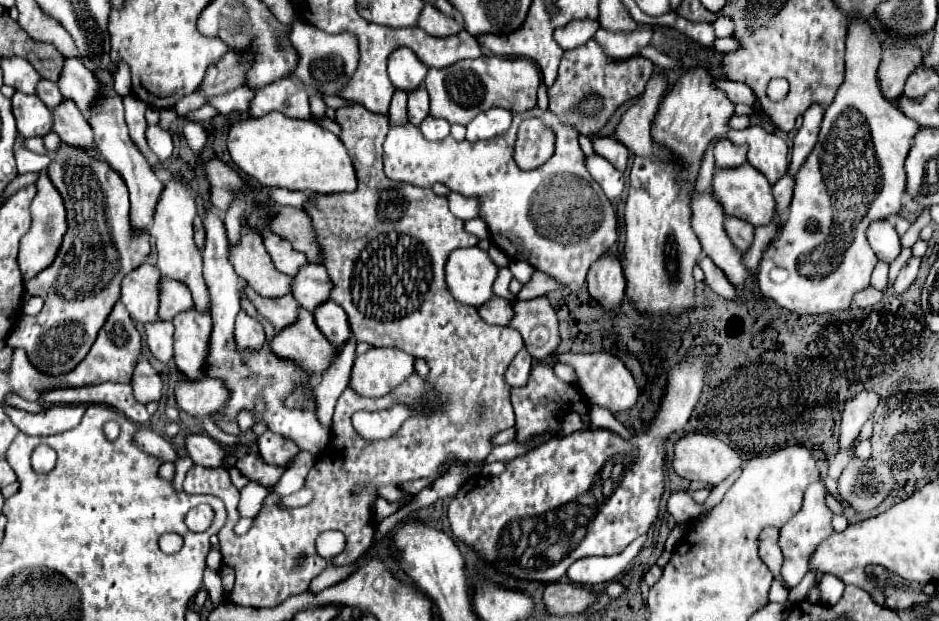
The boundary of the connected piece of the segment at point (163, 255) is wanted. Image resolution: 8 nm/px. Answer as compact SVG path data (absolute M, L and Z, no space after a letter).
M170 179L162 191L162 197L158 201L158 209L154 215L154 223L150 227L150 233L156 239L156 249L158 249L158 269L164 277L178 279L188 285L194 297L194 305L198 309L208 309L208 291L206 283L202 277L202 255L198 247L194 245L194 229L192 221L196 217L196 207L190 189L182 179Z

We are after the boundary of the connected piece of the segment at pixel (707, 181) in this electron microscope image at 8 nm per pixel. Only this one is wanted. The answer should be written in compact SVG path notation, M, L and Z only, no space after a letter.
M714 141L708 146L706 153L702 159L702 165L699 170L697 182L696 182L696 191L699 195L703 195L707 189L710 187L712 179L714 178L714 173L716 173L715 160L713 155Z

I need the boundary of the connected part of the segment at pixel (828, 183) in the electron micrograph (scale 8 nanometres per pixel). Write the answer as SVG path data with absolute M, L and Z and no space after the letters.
M852 17L846 39L846 79L834 101L826 107L818 143L796 175L790 215L778 237L764 249L758 265L762 295L792 313L820 315L848 309L852 295L870 285L870 275L878 261L864 237L866 225L874 219L884 219L902 207L906 187L904 159L918 131L918 123L882 97L876 83L880 59L882 49L876 31L862 17Z

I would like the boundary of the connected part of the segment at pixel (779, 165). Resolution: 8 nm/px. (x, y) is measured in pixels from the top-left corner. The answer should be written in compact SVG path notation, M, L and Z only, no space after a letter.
M750 125L742 131L728 131L728 139L734 145L748 145L748 163L756 167L770 185L774 185L788 171L788 145L778 135L762 129L760 125Z

